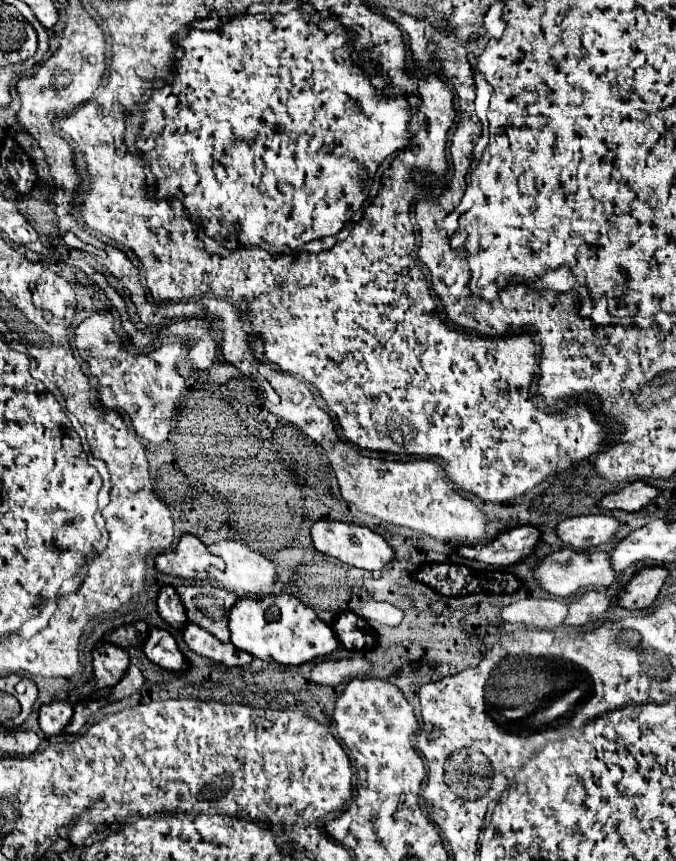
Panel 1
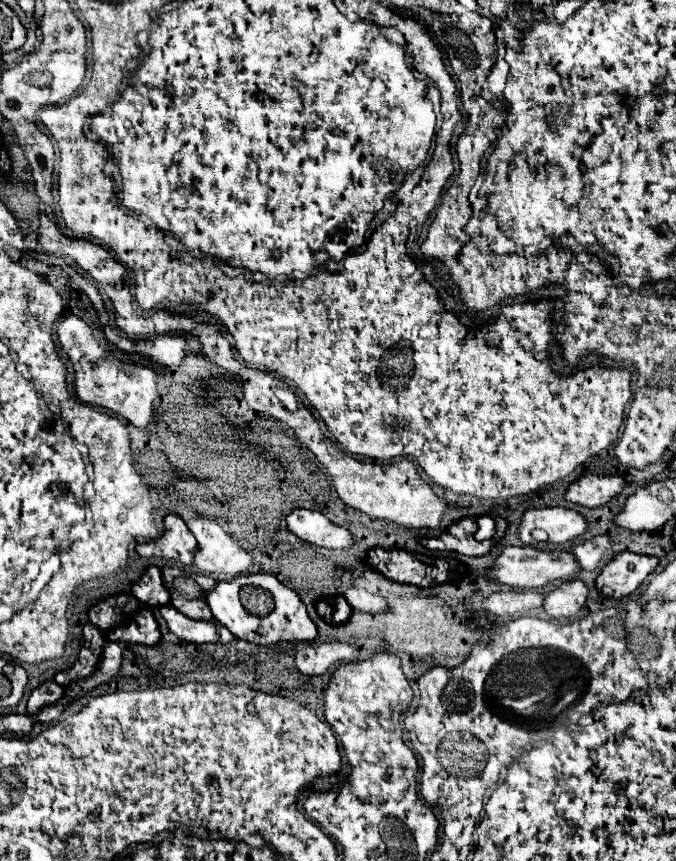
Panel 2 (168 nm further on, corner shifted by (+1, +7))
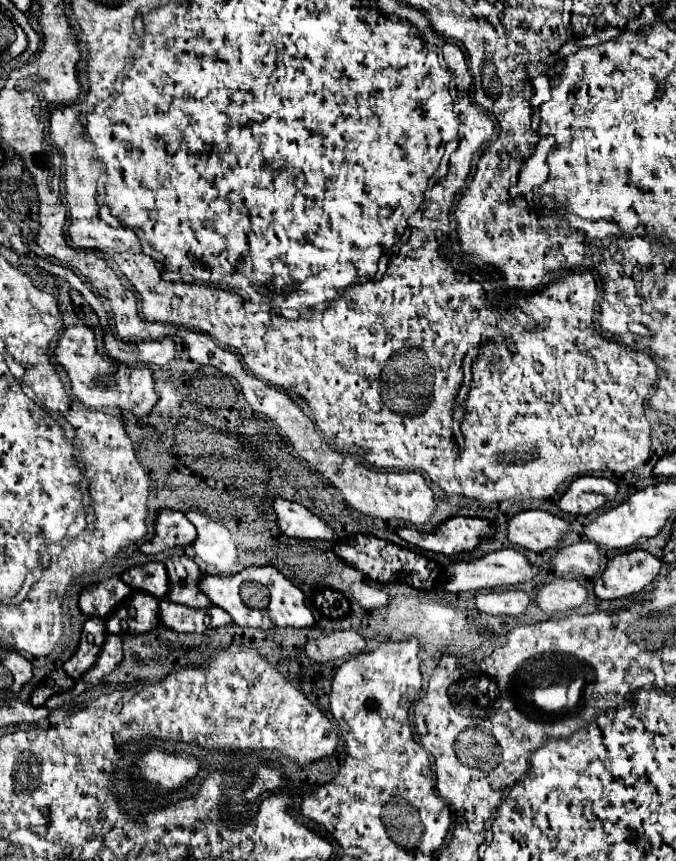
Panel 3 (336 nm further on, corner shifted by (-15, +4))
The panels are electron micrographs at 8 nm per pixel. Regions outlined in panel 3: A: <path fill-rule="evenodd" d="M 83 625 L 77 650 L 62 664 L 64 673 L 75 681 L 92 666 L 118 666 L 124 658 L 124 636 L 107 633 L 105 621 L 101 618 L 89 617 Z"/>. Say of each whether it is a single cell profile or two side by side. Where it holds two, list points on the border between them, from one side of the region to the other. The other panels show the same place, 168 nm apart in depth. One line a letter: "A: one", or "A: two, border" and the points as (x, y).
A: two, border (107, 633), (99, 655), (94, 662), (95, 664)

